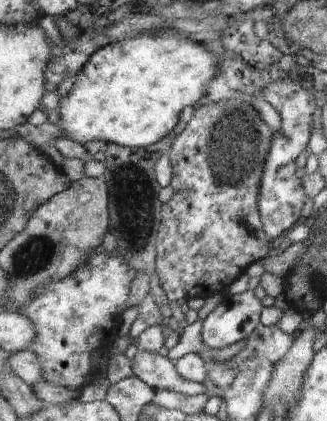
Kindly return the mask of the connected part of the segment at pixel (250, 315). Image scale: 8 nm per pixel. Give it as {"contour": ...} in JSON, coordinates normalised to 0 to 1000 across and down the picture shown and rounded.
{"contour":[[[771,691],[700,701],[621,760],[618,808],[642,827],[691,827],[777,789],[795,770],[798,717]]]}

